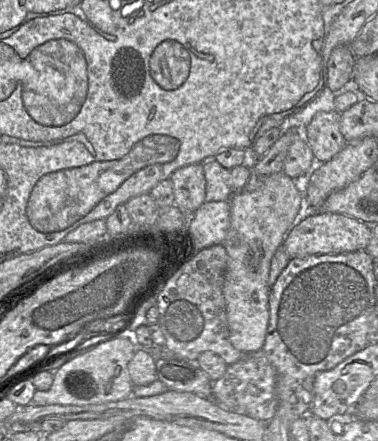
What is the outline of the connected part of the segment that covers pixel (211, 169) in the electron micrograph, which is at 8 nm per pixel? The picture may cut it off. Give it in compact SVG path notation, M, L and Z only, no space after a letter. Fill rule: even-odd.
M206 158L203 163L206 179L205 202L230 201L235 193L232 188L232 175L214 158Z

